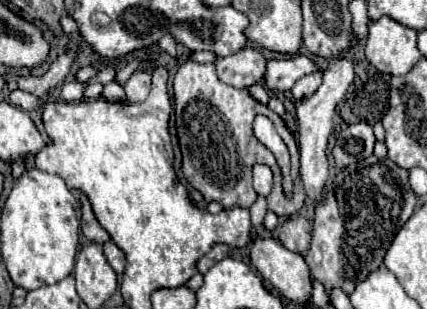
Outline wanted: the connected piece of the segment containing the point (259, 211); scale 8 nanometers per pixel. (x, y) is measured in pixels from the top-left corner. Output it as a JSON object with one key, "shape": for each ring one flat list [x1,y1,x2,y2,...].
{"shape":[[257,197,257,201,251,205,249,211,253,213,253,225,261,225,263,217,267,213,267,201,265,201,265,197]]}

